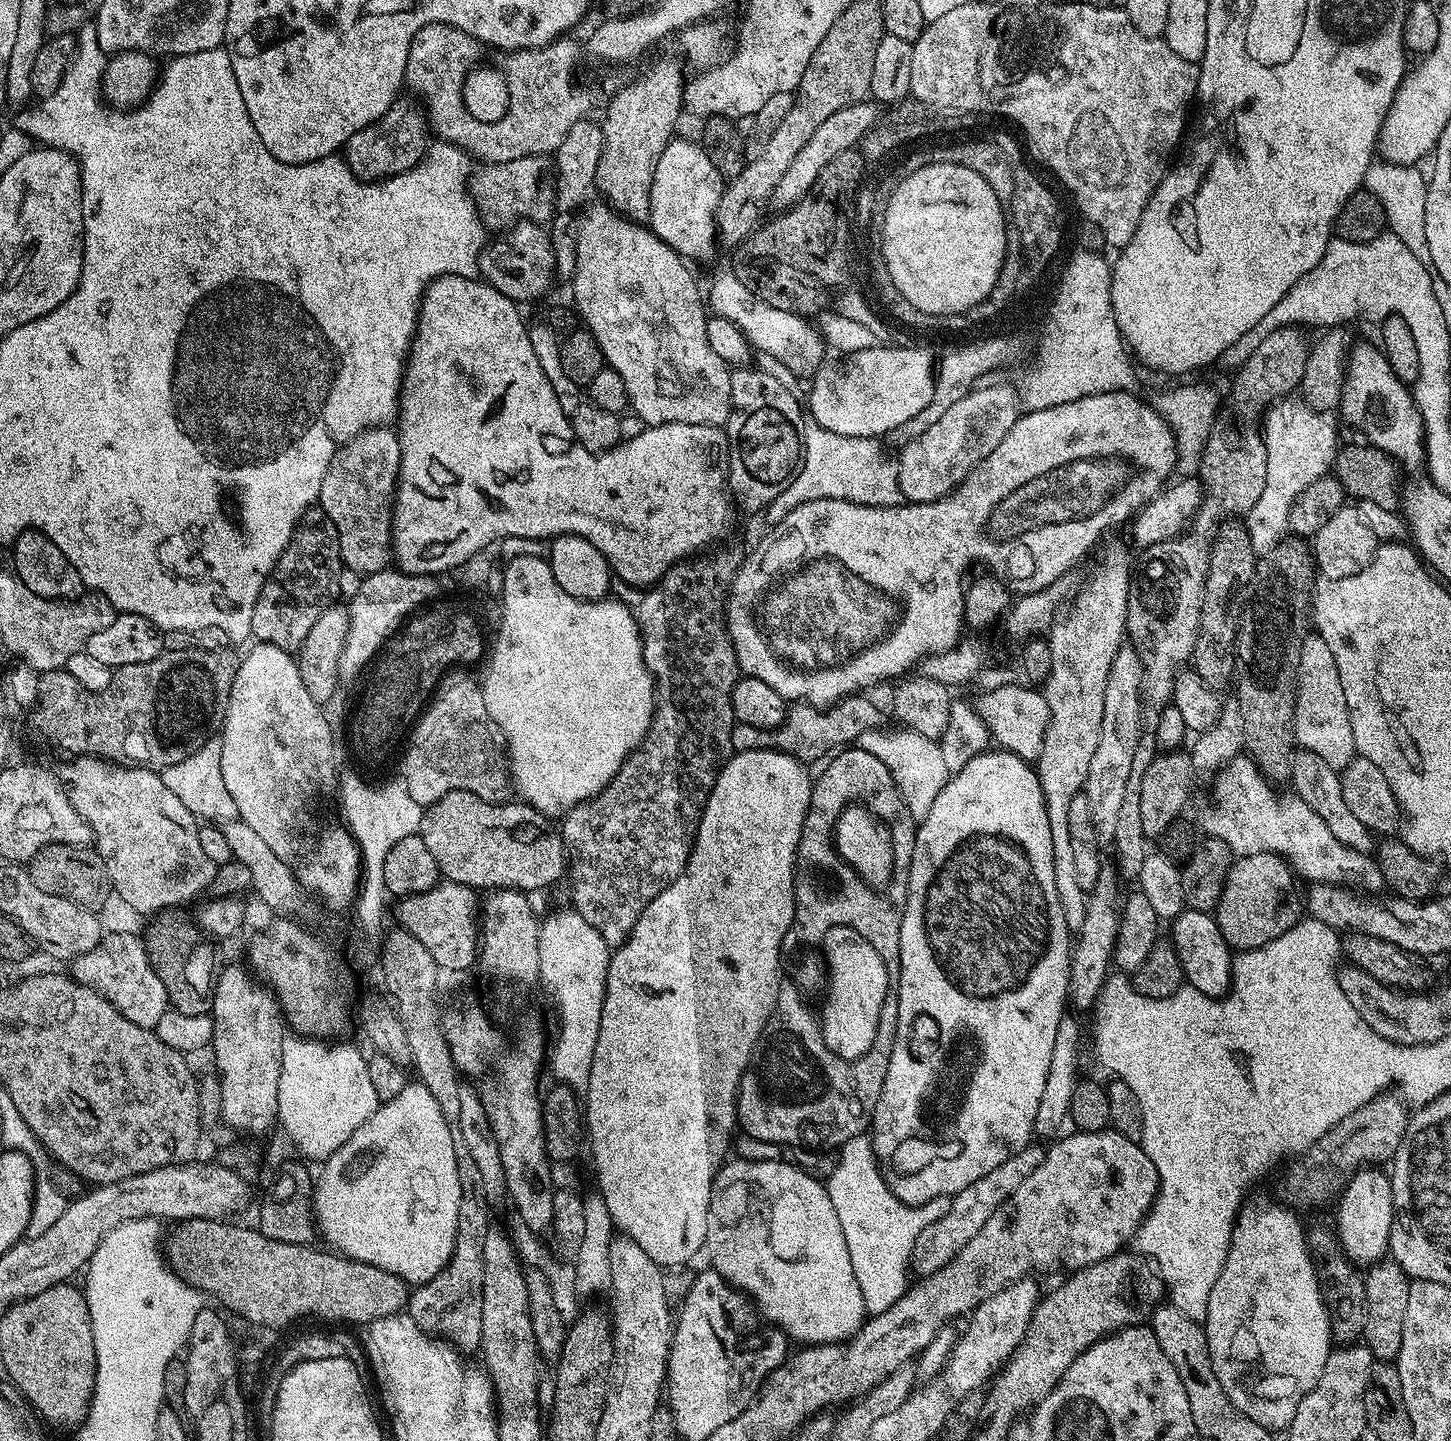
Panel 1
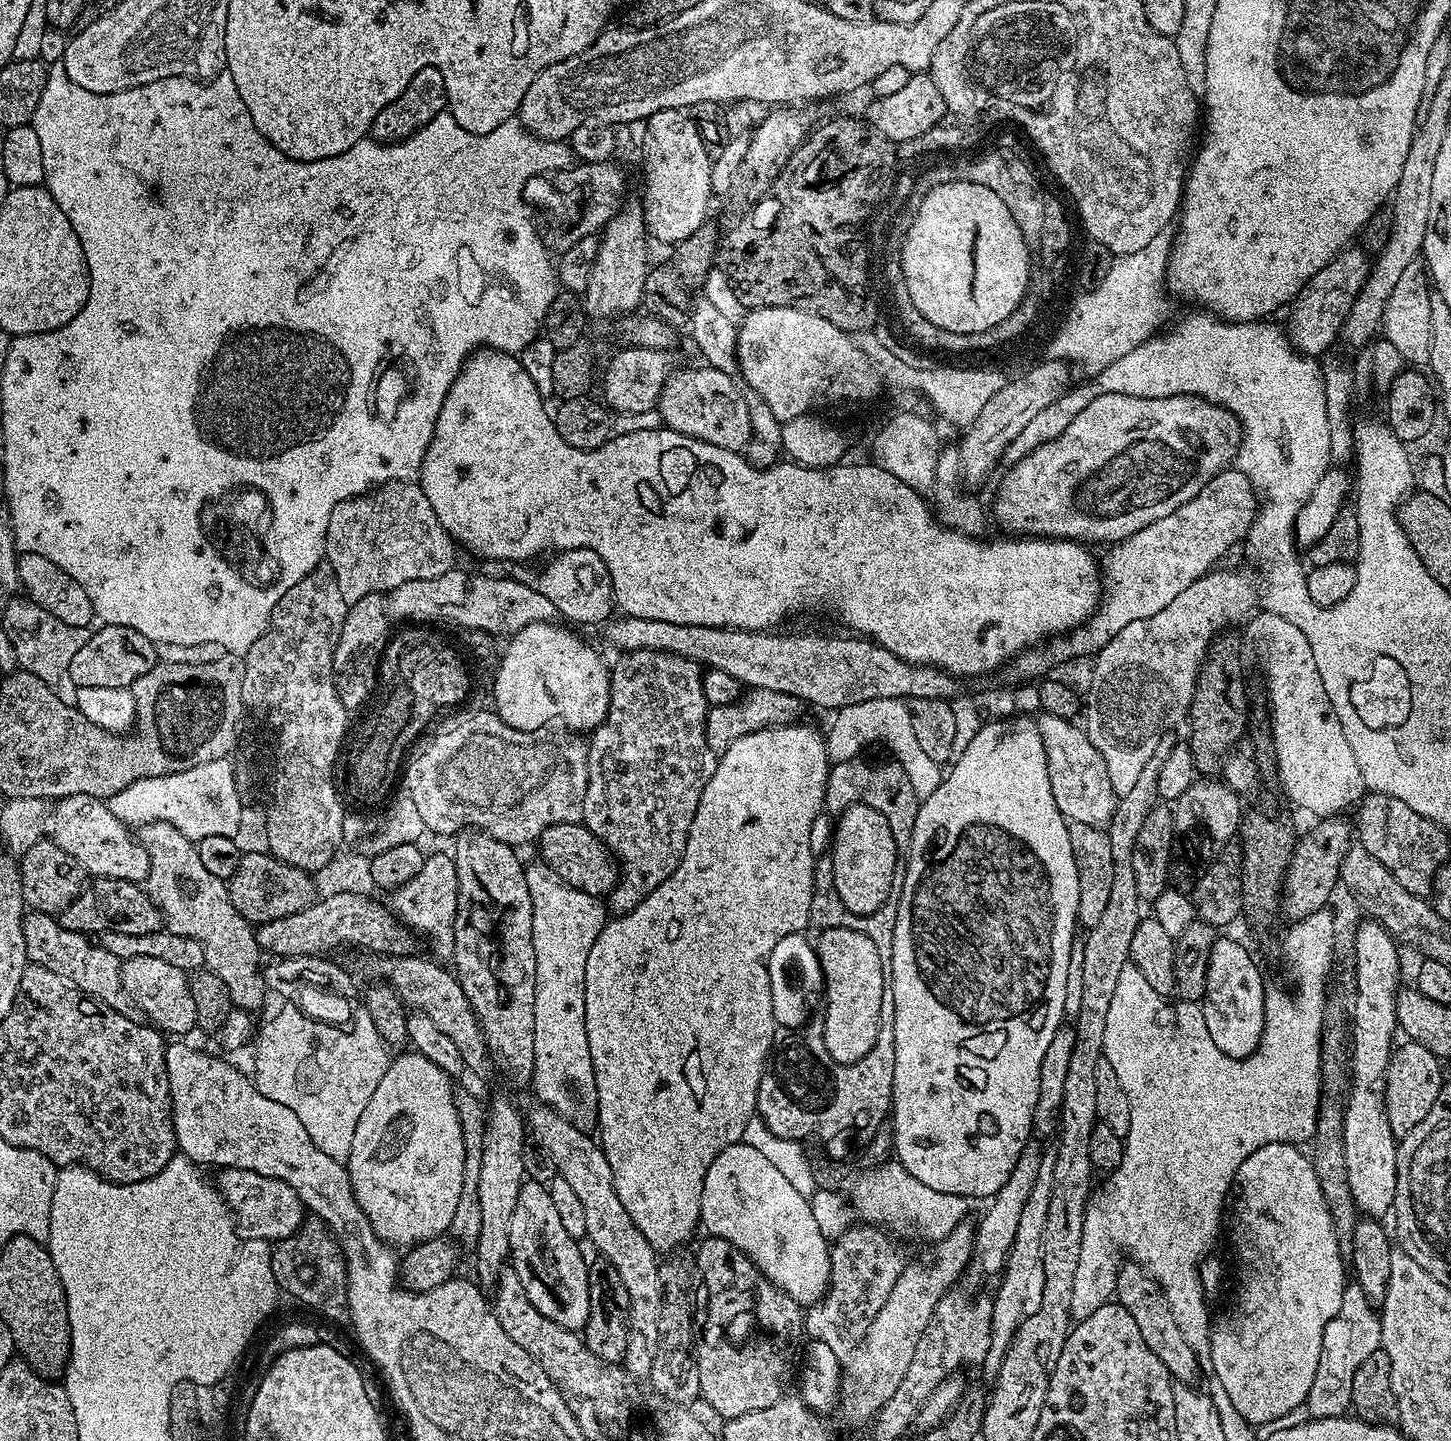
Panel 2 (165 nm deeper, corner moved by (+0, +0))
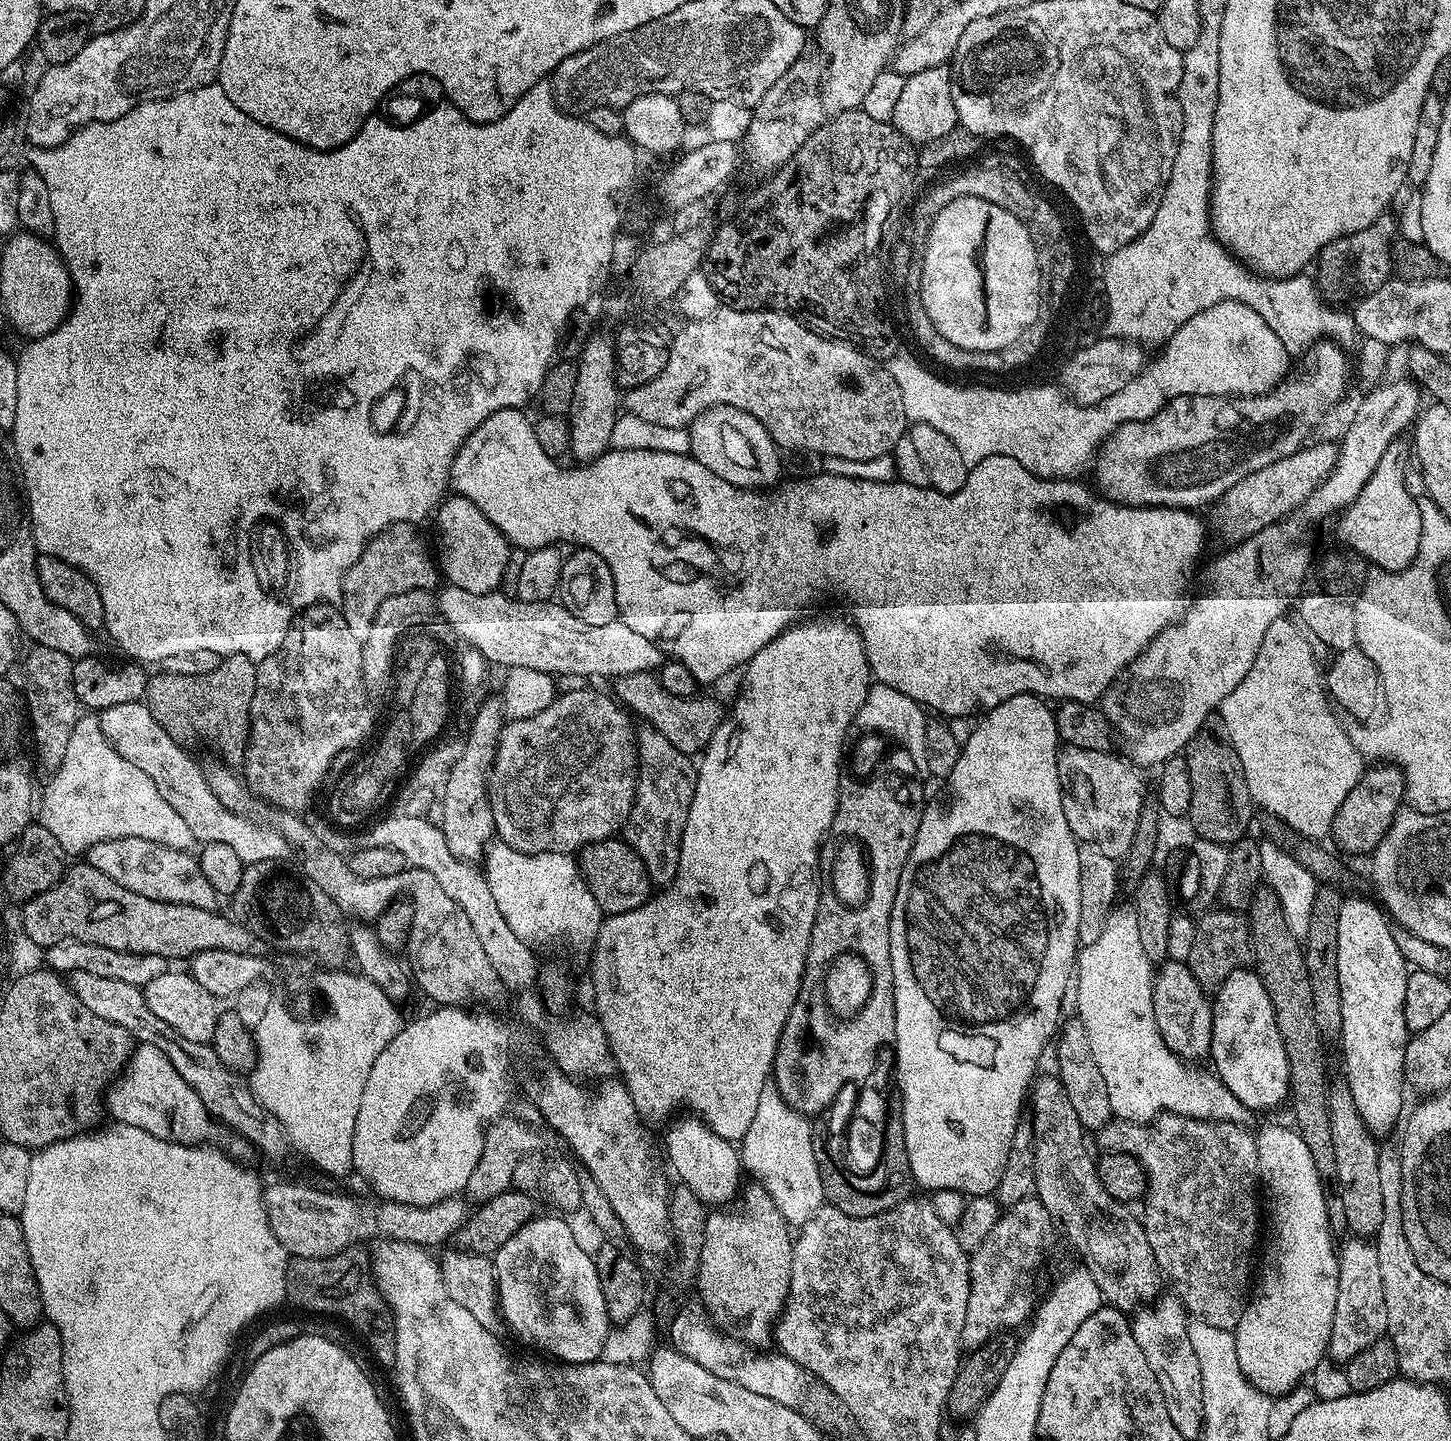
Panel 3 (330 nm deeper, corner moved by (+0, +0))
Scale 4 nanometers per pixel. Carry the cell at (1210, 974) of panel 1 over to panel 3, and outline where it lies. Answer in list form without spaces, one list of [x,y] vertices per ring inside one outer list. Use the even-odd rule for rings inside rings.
[[[1251,967],[1234,970],[1234,974],[1230,974],[1230,978],[1215,989],[1211,1060],[1215,1075],[1249,1113],[1268,1112],[1289,1099],[1286,1046],[1282,1046],[1282,1034],[1278,1034],[1270,994],[1266,994],[1266,986],[1262,986],[1260,975]]]

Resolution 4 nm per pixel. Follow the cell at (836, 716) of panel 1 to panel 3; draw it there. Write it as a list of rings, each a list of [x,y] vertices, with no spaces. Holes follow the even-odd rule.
[[[650,672],[617,676],[614,684],[615,699],[633,717],[641,716],[645,725],[652,727],[655,732],[661,732],[671,744],[678,746],[678,750],[689,754],[703,753],[726,715],[725,709],[720,709],[716,700],[700,700],[701,698],[670,694],[660,684],[659,675]]]

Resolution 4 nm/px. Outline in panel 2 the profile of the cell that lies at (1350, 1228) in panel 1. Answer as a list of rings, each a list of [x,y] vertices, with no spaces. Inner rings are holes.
[[[1368,918],[1357,926],[1357,936],[1355,939],[1354,957],[1356,956],[1356,1001],[1352,1004],[1352,1012],[1350,1008],[1350,1091],[1346,1096],[1344,1106],[1344,1129],[1342,1130],[1342,1138],[1346,1146],[1346,1178],[1350,1182],[1350,1194],[1354,1198],[1357,1209],[1365,1217],[1368,1218],[1384,1218],[1384,1215],[1393,1211],[1396,1202],[1396,1187],[1398,1186],[1398,1138],[1390,1130],[1390,1118],[1386,1118],[1386,1106],[1384,1105],[1384,1087],[1386,1086],[1386,1070],[1388,1063],[1394,1051],[1394,1043],[1392,1044],[1392,1035],[1397,1035],[1398,1025],[1396,1022],[1396,994],[1401,987],[1400,981],[1400,952],[1396,949],[1397,941],[1387,932],[1381,924],[1375,920]]]

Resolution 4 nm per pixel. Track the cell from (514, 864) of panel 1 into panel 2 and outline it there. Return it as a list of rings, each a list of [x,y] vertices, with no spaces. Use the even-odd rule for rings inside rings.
[[[583,823],[550,826],[540,835],[538,847],[539,859],[574,890],[582,890],[591,896],[604,898],[618,883],[617,861],[613,853],[609,852],[608,847],[589,828],[584,827]]]

